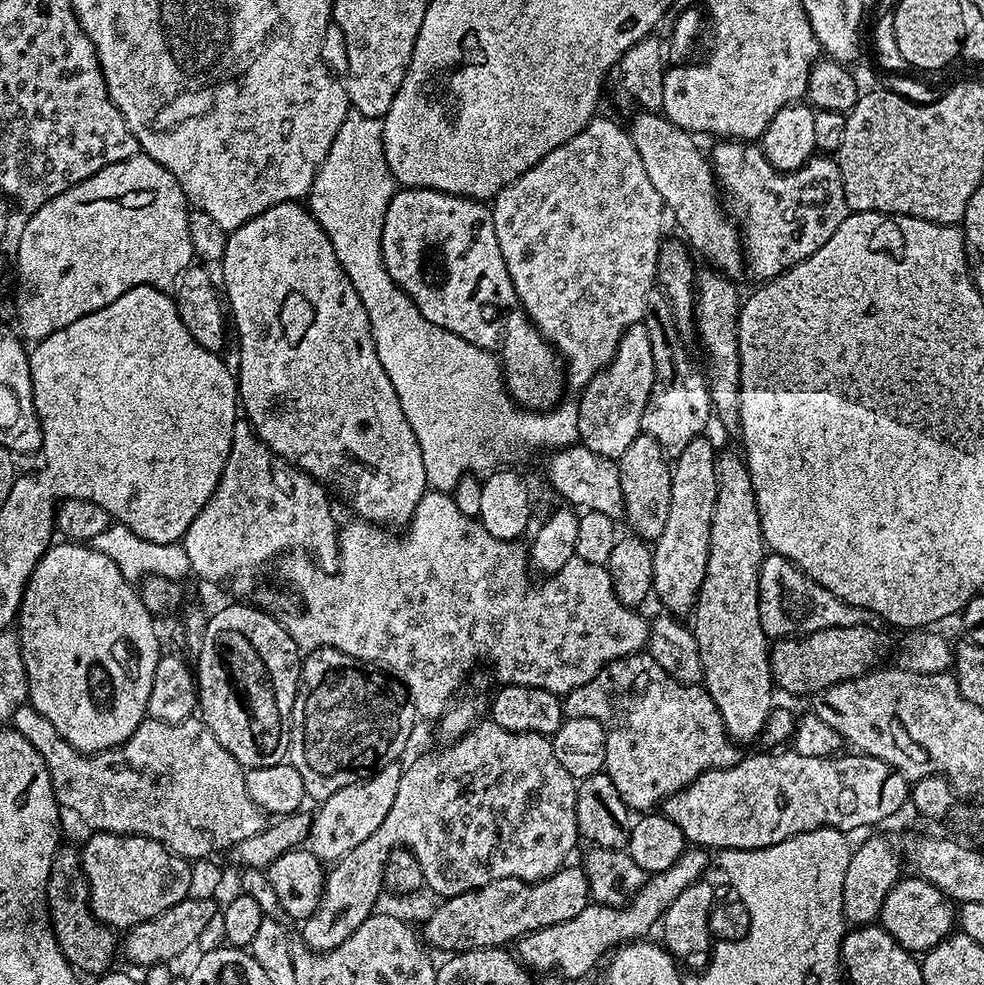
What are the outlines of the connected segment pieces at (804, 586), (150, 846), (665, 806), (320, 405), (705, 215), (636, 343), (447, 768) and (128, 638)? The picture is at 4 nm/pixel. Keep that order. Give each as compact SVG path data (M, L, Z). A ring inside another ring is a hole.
M775 554L765 555L758 578L760 591L760 621L762 630L770 638L808 636L827 628L845 628L865 623L866 613L842 602L826 586L814 582L794 562Z
M93 831L91 835L84 848L79 849L80 865L88 880L88 906L100 923L107 924L113 930L127 930L189 899L188 891L184 888L184 872L190 867L189 861L175 856L165 844L145 836L120 836L117 832Z
M794 750L768 752L760 752L757 756L745 755L734 766L711 768L709 772L704 772L682 790L667 796L662 802L662 814L682 830L689 845L705 850L754 850L774 846L799 832L815 828L837 828L840 832L852 834L855 828L868 828L871 824L890 819L903 804L909 803L910 780L896 772L900 770L888 761L879 760L874 754L806 758L806 754L797 754Z
M289 202L268 208L263 216L255 216L250 222L228 233L223 268L222 288L226 293L231 323L232 320L236 323L236 340L240 343L238 404L256 432L256 437L271 448L273 456L280 456L286 463L302 469L307 476L320 481L335 495L337 492L356 511L355 515L359 519L367 520L369 524L379 524L389 530L403 529L412 519L417 502L428 488L426 466L422 462L422 446L418 446L418 438L414 438L414 430L410 430L410 422L406 422L406 414L398 402L398 394L394 394L394 385L391 384L390 378L386 378L382 362L378 362L378 350L374 350L374 338L370 322L366 318L366 306L362 306L362 298L358 298L354 282L346 278L346 270L342 270L338 262L334 246L330 246L330 238L326 238L326 230L322 230L322 226L303 203Z
M640 110L637 113L632 124L627 125L628 134L634 142L634 150L638 150L638 158L642 158L642 167L646 169L650 183L664 200L665 209L671 219L672 216L676 219L677 226L684 231L683 239L695 253L701 252L715 271L736 278L746 268L742 233L737 221L729 213L728 217L720 205L722 192L716 183L716 174L709 157L700 153L696 145L697 137L693 133L679 128L667 116L652 110Z
M644 323L630 326L626 334L618 342L614 350L614 358L579 393L578 397L578 434L579 443L585 444L594 454L602 454L606 458L619 461L622 454L634 442L636 436L641 435L640 423L642 410L646 410L646 402L650 398L650 390L654 386L654 350L650 350L650 334Z
M484 718L477 722L469 732L465 732L463 736L459 736L456 740L440 747L444 748L418 757L409 768L405 767L401 771L398 794L394 794L394 806L390 806L390 814L386 814L386 818L382 818L382 826L378 826L378 830L374 830L374 834L370 834L370 838L366 838L366 842L358 842L358 846L354 846L354 850L350 850L350 854L346 854L340 860L335 861L327 869L324 877L324 892L320 896L318 906L299 925L301 936L299 939L305 948L311 948L314 952L334 950L338 946L342 946L342 942L346 942L346 938L350 938L350 934L354 934L354 930L358 926L362 926L362 922L366 922L368 916L373 915L375 908L372 907L375 906L376 899L382 896L386 858L396 848L406 848L414 854L414 858L418 858L418 862L422 866L427 891L437 892L440 898L460 896L464 892L481 888L502 878L518 878L529 882L545 880L547 876L553 876L559 868L565 867L567 860L564 859L571 854L572 847L575 846L576 840L578 841L576 830L576 785L578 781L569 774L566 766L562 766L562 762L558 762L549 737L540 736L536 732L502 730L502 726L498 726L492 719Z
M56 542L46 550L34 570L30 574L27 586L24 587L24 597L20 600L18 613L18 635L20 637L20 653L22 662L26 666L26 678L28 679L28 700L32 707L42 714L54 725L54 730L70 742L80 752L89 754L94 752L105 752L108 748L116 748L126 743L130 734L138 730L138 726L146 718L147 700L150 698L151 683L154 680L155 667L162 655L160 640L156 637L156 624L153 614L148 612L146 606L140 600L139 591L124 577L118 566L107 554L84 542Z

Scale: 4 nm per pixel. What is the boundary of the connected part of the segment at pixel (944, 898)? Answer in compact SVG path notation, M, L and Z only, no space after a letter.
M919 875L901 878L888 891L878 917L879 923L901 946L913 954L929 952L950 935L958 924L958 908L938 886Z

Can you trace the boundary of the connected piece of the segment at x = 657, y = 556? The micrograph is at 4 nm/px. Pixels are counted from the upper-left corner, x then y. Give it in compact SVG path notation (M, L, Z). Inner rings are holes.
M707 435L694 438L672 464L670 486L670 514L666 526L654 542L654 578L652 591L655 599L665 604L667 611L677 618L684 618L695 609L696 596L706 578L706 562L710 558L710 522L714 518L714 504L718 498L716 457L718 448L708 441Z

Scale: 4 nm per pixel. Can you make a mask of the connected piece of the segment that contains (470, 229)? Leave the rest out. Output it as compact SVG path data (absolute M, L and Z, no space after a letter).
M401 187L393 194L392 200L386 206L386 218L382 226L382 258L392 281L412 299L414 306L418 306L422 318L426 318L426 322L434 322L434 326L442 326L442 330L450 330L454 334L458 334L458 338L462 338L479 348L487 348L489 350L496 350L496 347L500 344L500 332L504 332L504 341L500 344L498 359L504 374L504 387L508 389L509 396L516 401L519 407L529 410L547 410L557 407L561 403L562 397L560 395L563 394L564 388L566 389L566 369L561 361L560 353L552 347L552 343L534 327L527 314L524 313L518 294L514 290L514 282L510 282L510 274L506 270L506 262L502 258L502 250L498 246L498 238L494 234L492 210L487 203L473 200L470 196L446 194L433 188Z

